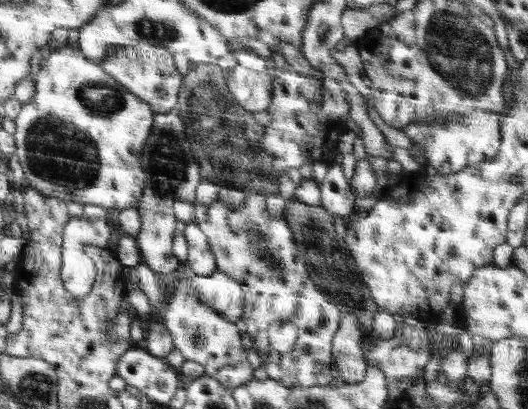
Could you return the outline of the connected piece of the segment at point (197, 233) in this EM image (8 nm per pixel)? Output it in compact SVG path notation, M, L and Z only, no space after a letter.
M192 221L186 224L183 231L188 242L187 264L194 271L195 275L207 276L217 270L215 257L208 238L199 228L199 225Z

